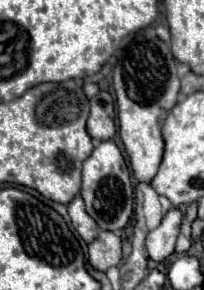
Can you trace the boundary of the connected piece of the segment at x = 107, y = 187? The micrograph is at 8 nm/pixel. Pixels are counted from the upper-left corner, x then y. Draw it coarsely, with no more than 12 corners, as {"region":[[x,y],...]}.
{"region":[[113,140],[83,162],[81,196],[101,230],[125,228],[133,188]]}

